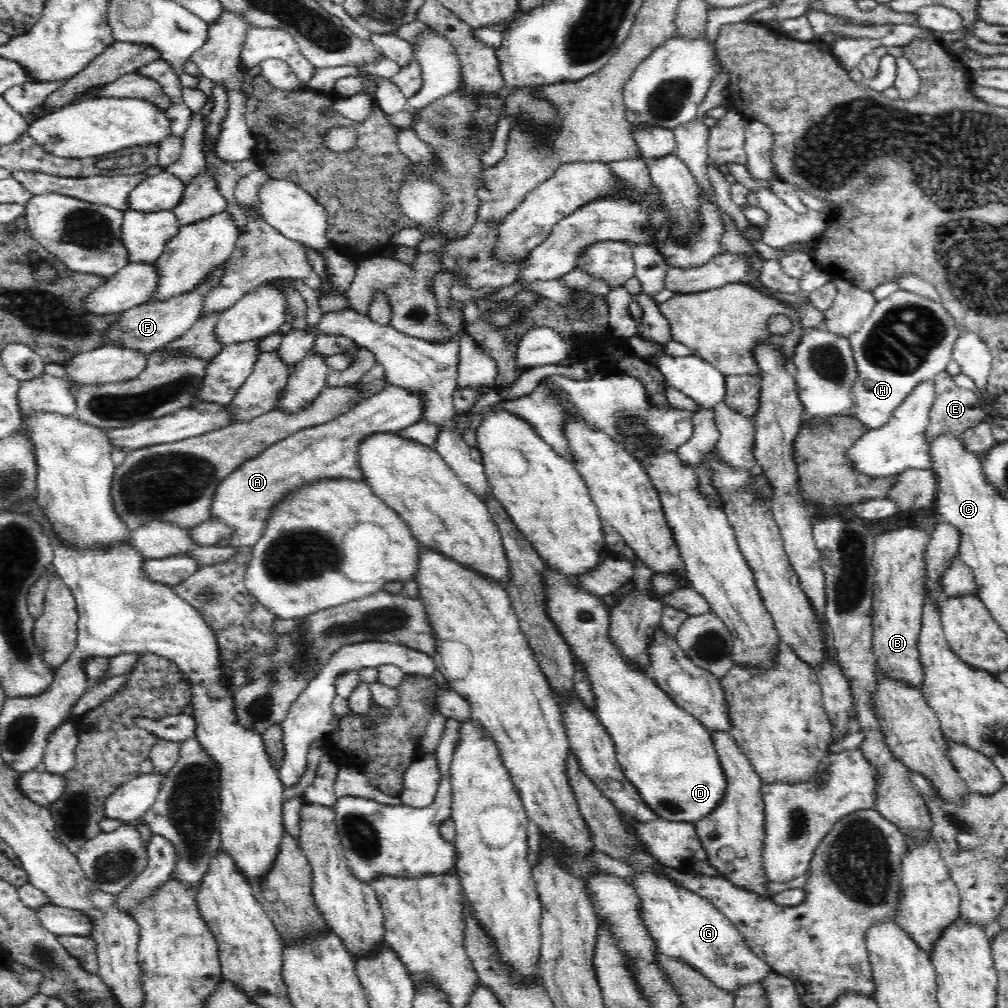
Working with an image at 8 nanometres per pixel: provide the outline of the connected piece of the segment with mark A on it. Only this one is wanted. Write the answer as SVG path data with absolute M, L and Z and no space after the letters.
M388 384L382 392L370 396L335 420L300 429L264 449L258 456L244 462L226 480L218 484L212 517L220 517L236 527L231 546L253 547L266 532L268 518L274 508L292 492L320 480L355 480L365 482L360 463L360 446L374 434L398 432L422 419L421 398L413 392Z

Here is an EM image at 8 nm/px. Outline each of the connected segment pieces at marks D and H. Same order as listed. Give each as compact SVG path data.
M551 569L546 570L548 580L548 612L553 622L561 628L567 644L571 647L575 658L580 658L590 676L592 691L595 697L595 713L599 721L606 727L608 734L616 745L617 760L624 769L626 777L637 786L646 804L670 822L691 822L710 816L726 794L728 779L715 750L712 733L702 726L696 718L675 704L652 679L644 672L630 667L614 649L608 638L608 622L610 610L599 602L599 597L588 594L579 587L576 579L558 574Z
M898 290L886 300L877 300L872 314L863 322L862 328L849 336L857 370L854 384L851 386L850 417L869 430L888 424L898 406L920 381L934 379L946 370L948 361L953 358L956 339L961 335L955 323L955 318L950 316L942 304L906 290Z

